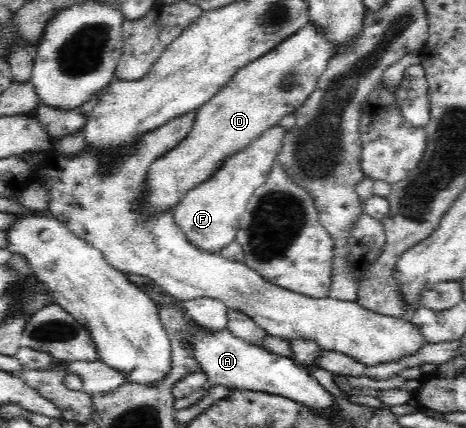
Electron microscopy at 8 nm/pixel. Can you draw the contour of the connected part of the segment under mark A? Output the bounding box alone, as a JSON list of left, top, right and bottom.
[182,321,332,409]

